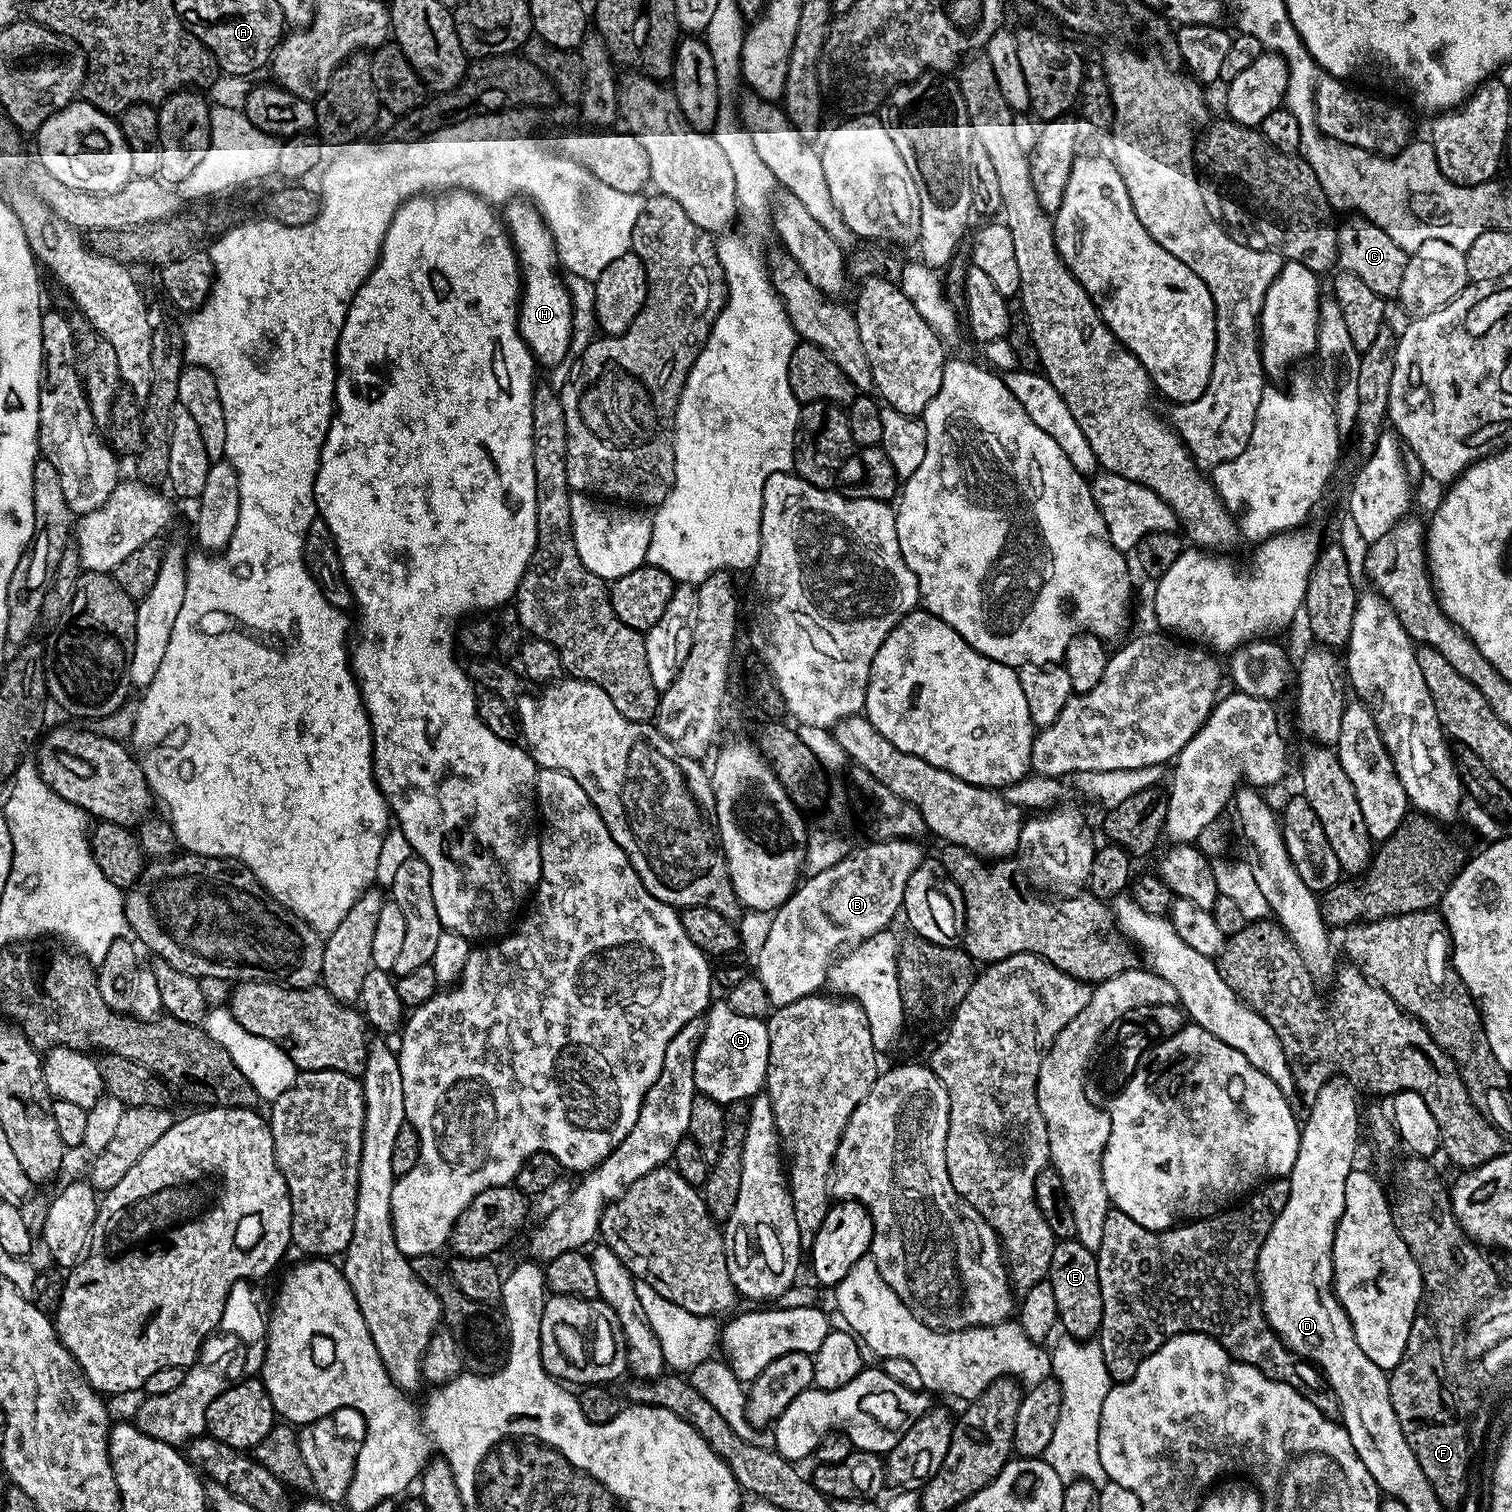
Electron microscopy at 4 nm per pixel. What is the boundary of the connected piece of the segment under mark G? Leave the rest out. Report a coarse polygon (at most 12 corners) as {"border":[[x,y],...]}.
{"border":[[707,1009],[697,1093],[725,1106],[761,1095],[770,1038],[759,1016]]}

